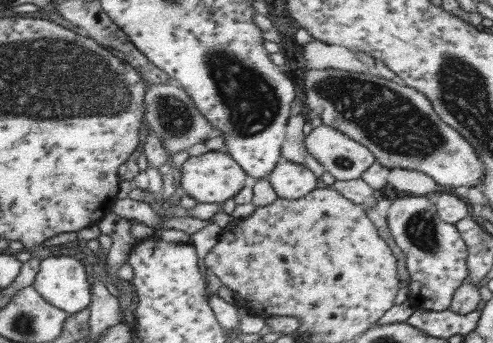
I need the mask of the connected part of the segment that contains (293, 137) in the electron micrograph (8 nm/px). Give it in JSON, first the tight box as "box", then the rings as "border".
{"box":[282,112,326,178],"border":[[[302,112],[289,118],[285,144],[282,145],[283,158],[284,160],[307,166],[320,178],[326,172],[326,167],[308,152],[308,147],[305,143],[307,135],[304,132],[304,126],[306,126],[306,117]]]}

